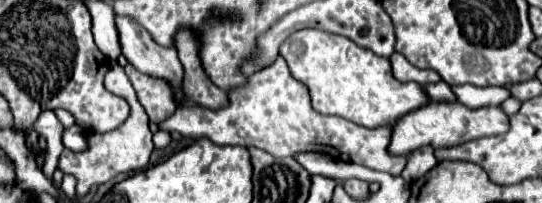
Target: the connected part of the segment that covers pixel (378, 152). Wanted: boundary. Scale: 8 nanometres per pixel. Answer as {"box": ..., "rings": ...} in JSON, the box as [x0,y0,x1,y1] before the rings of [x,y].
{"box":[159,56,407,174],"rings":[[[279,56],[271,66],[255,72],[247,88],[229,94],[231,104],[223,110],[207,110],[201,106],[179,108],[171,118],[159,124],[161,130],[179,132],[187,138],[209,138],[215,144],[253,144],[277,158],[293,156],[295,152],[323,152],[333,158],[355,162],[371,170],[401,174],[407,158],[391,156],[387,144],[391,140],[391,128],[359,128],[339,116],[323,116],[311,106],[311,96],[305,84],[299,84],[287,68],[287,62]]]}

